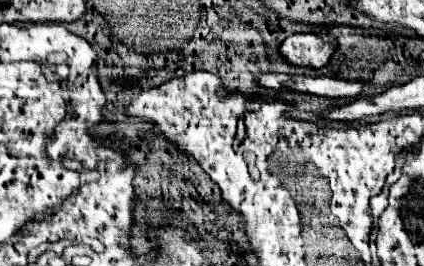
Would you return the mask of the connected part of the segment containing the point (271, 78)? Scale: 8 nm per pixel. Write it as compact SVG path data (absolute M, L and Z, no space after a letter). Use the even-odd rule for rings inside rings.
M266 73L266 75L260 75L258 79L258 85L260 87L266 87L266 89L280 89L280 75L278 73Z

